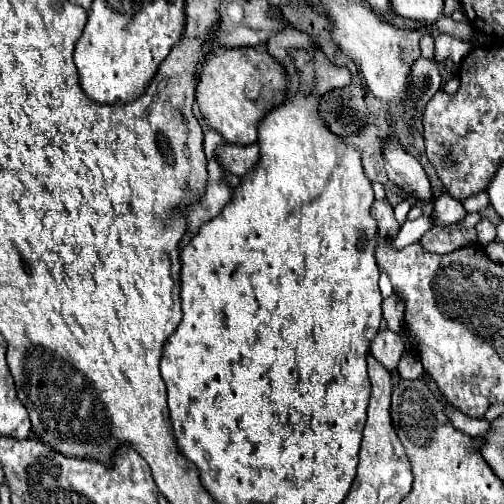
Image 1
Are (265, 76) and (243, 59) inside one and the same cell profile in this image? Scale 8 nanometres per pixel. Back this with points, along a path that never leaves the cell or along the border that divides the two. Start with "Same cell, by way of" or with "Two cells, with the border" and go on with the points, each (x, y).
Same cell, by way of (251, 70)

